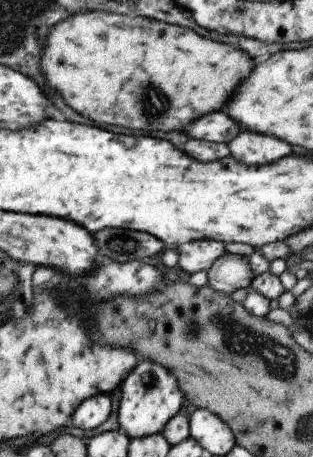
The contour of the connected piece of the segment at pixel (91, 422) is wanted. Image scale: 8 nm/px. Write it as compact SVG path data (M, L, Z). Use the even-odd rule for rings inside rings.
M98 394L83 400L71 414L71 424L83 430L97 428L109 416L109 395Z

